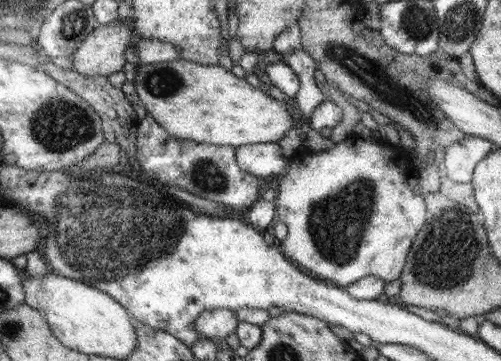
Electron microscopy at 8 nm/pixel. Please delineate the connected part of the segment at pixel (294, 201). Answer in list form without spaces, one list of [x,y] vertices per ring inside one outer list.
[[[336,144],[324,151],[301,151],[293,155],[289,173],[277,186],[274,198],[276,218],[287,225],[287,236],[279,242],[286,258],[307,275],[337,287],[345,288],[370,275],[387,283],[400,279],[407,254],[426,224],[425,214],[428,214],[418,185],[421,173],[408,166],[409,157],[395,146],[381,144],[353,144],[345,148]]]

